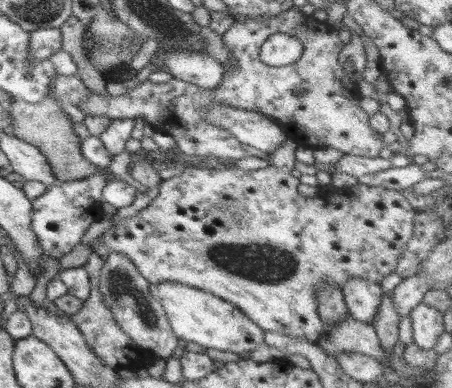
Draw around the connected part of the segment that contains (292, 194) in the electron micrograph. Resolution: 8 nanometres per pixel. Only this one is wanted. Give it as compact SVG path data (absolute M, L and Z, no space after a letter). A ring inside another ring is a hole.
M289 139L279 147L279 168L270 164L266 168L258 170L243 170L239 167L228 168L222 166L214 169L197 168L197 167L183 167L183 173L180 176L174 176L169 179L163 179L159 188L157 197L142 211L139 211L135 217L127 217L123 221L113 221L113 226L107 229L101 237L92 241L88 245L94 250L99 246L99 242L103 241L110 249L124 254L141 273L143 278L146 278L150 284L161 284L166 280L169 282L177 282L186 284L191 288L199 288L205 292L211 292L215 296L221 297L223 300L229 301L237 308L241 309L259 328L264 332L277 332L281 335L291 337L291 339L300 339L311 343L317 343L319 336L323 335L324 324L318 313L318 302L316 294L318 288L326 282L331 286L342 286L343 282L348 282L350 278L364 278L365 280L374 281L381 284L385 276L389 276L390 272L395 272L398 260L405 250L406 243L413 238L414 220L416 210L411 207L411 204L403 198L399 191L388 190L382 187L358 185L354 189L354 195L341 194L341 206L331 202L331 196L325 200L315 196L315 198L304 198L298 192L298 185L300 184L297 177L291 175L291 170L295 168L294 151L298 144Z

